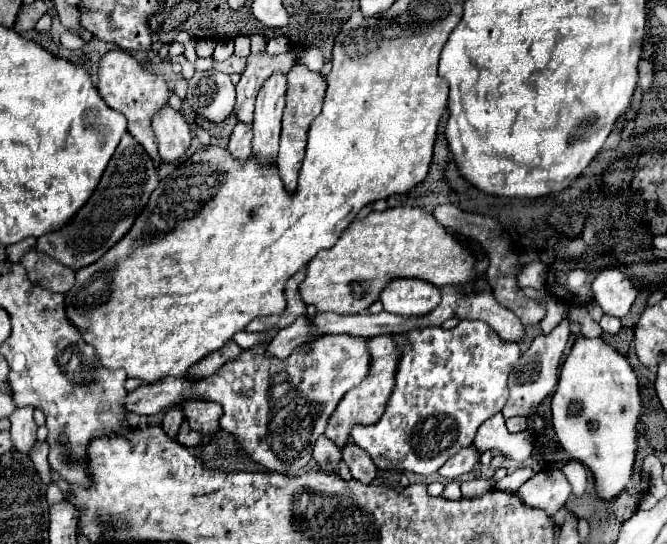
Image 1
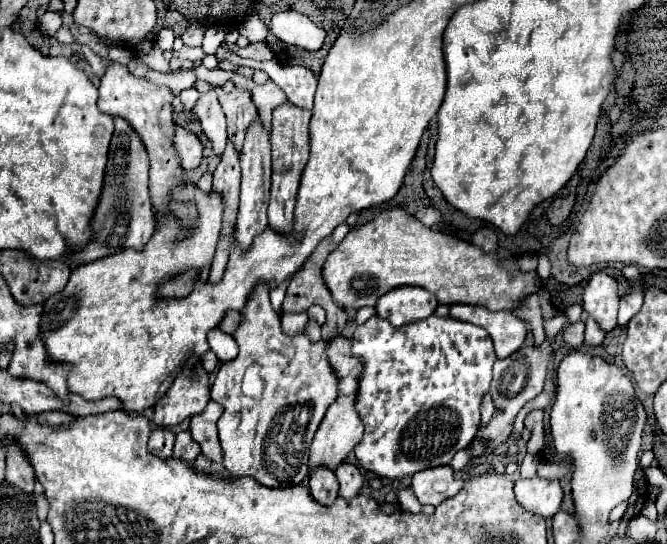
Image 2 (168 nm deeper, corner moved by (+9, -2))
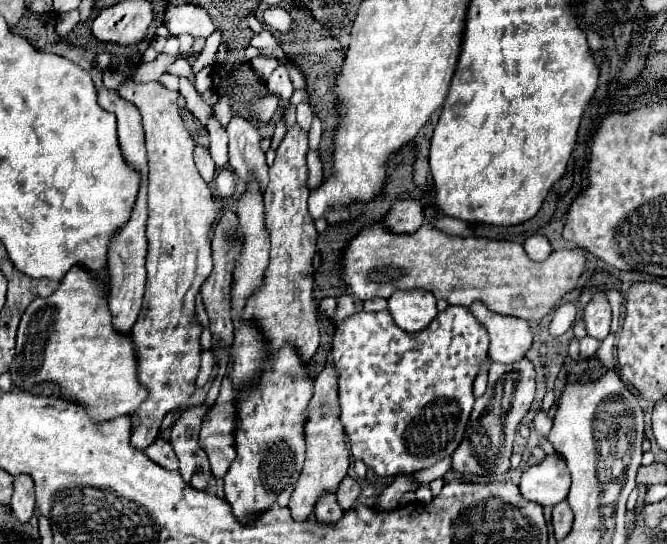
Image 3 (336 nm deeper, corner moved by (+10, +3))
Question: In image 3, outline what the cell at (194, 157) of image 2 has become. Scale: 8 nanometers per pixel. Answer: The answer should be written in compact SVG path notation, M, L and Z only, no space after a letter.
M196 145L196 149L194 149L194 159L196 159L196 167L198 167L198 171L200 171L202 179L204 179L206 183L214 181L216 165L212 163L212 157L208 155L208 149L204 149L204 147Z

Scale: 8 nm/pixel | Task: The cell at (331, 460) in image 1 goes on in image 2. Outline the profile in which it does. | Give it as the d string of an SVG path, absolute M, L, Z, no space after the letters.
M327 466L313 468L313 472L309 472L309 490L319 504L333 504L339 490L335 472Z

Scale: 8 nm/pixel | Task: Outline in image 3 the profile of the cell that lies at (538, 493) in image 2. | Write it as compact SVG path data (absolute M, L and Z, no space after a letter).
M556 453L546 455L546 459L528 471L520 479L520 491L524 499L540 503L542 507L552 507L566 499L570 489L570 471L564 459Z

